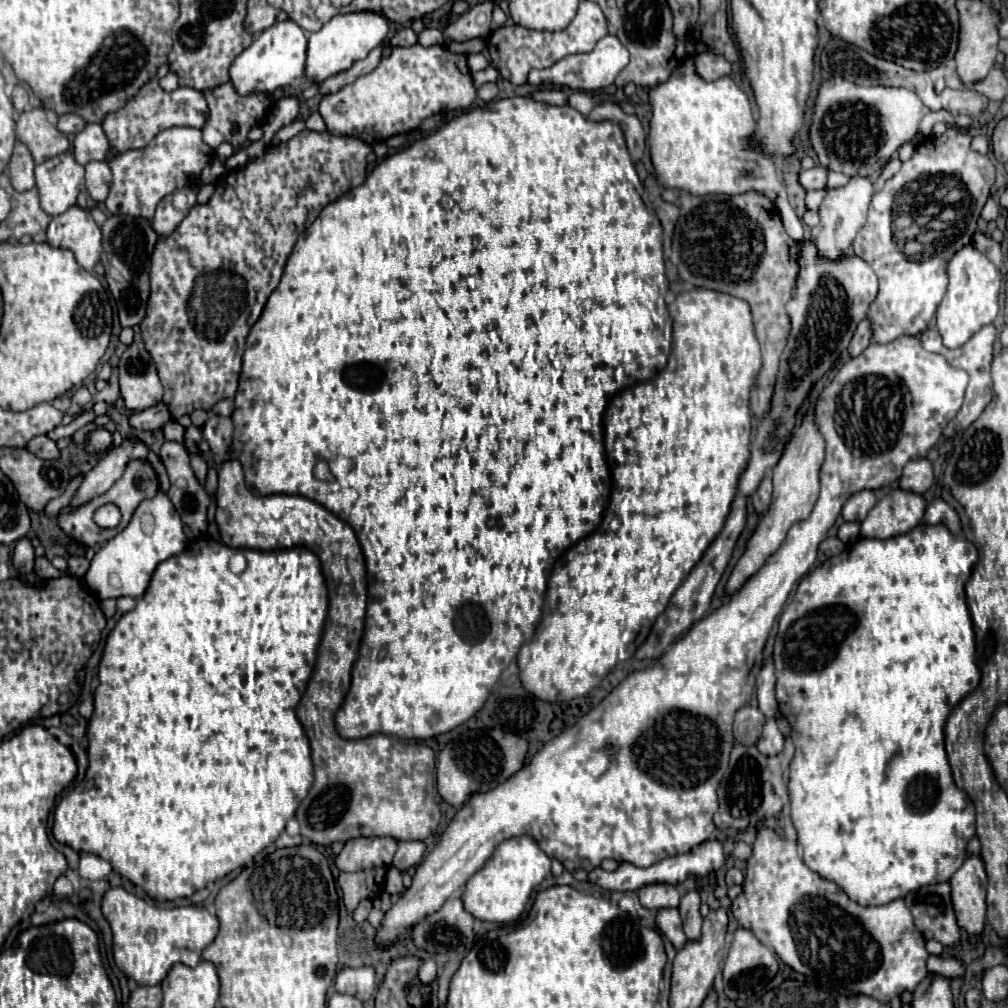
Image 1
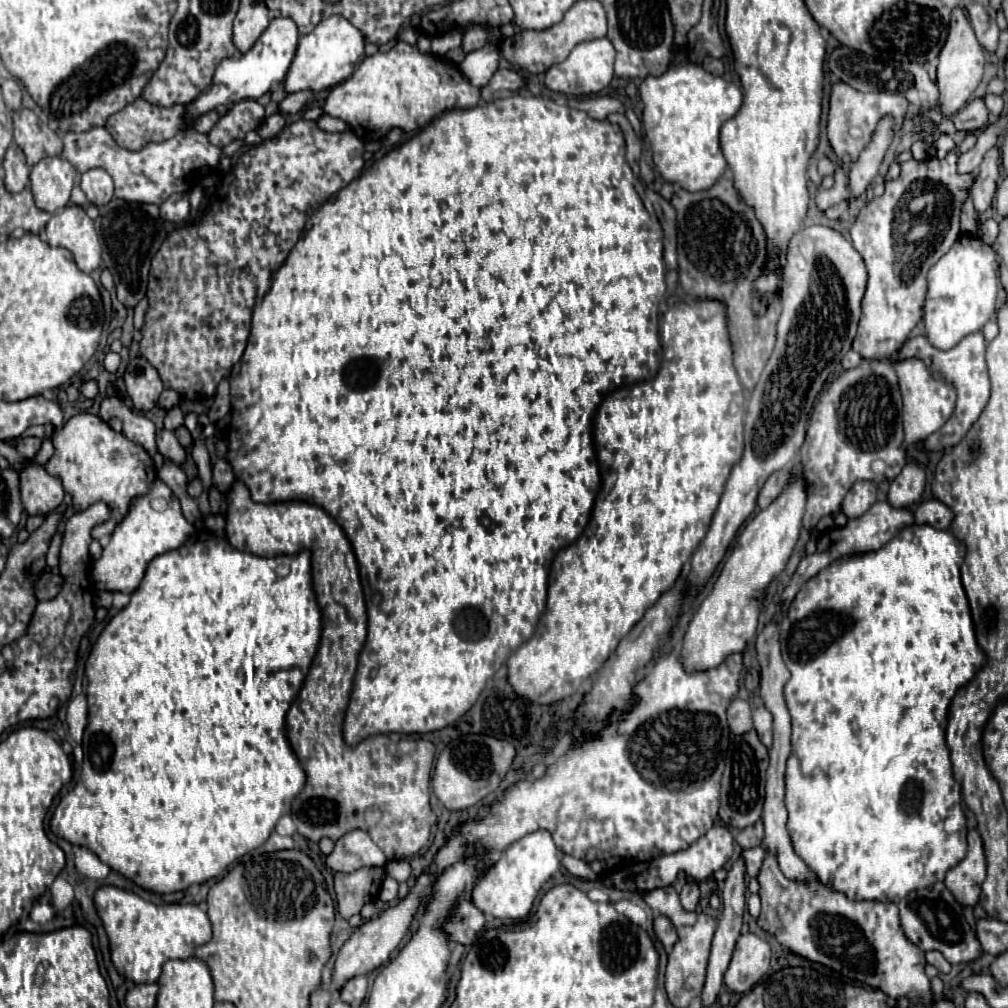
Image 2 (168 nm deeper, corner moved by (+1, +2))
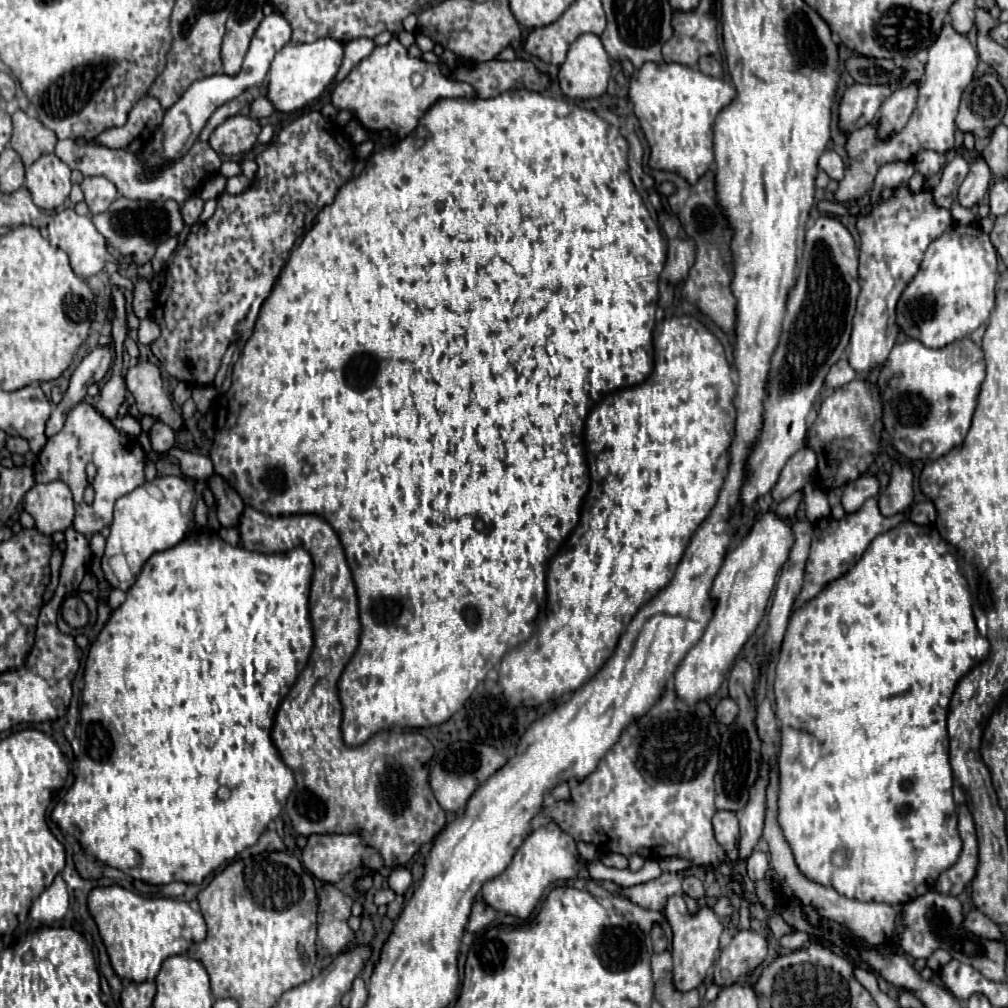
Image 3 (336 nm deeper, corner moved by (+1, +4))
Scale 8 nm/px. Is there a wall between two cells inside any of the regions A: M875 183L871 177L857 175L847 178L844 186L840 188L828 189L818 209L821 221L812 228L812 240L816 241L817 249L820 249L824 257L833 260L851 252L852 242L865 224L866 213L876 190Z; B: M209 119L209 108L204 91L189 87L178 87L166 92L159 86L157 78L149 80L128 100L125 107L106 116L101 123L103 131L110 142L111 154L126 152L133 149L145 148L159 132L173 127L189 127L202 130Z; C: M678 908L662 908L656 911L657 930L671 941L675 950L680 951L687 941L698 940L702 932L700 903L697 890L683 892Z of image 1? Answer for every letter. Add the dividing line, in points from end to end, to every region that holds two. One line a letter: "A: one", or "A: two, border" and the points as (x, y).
A: one
B: one
C: two, border (678, 908), (682, 932), (687, 940)

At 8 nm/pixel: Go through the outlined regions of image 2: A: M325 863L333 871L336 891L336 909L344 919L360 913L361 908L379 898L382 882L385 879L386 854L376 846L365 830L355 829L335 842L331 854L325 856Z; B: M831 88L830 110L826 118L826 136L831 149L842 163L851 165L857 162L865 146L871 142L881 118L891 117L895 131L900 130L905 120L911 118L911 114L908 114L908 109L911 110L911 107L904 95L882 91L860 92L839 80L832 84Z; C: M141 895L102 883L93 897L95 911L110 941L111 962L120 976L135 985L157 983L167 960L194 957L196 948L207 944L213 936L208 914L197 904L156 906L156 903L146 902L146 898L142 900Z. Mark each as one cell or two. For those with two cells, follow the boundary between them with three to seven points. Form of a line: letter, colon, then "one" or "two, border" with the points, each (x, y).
A: two, border (384, 867), (363, 866), (354, 871), (336, 871), (333, 873)
B: one
C: one

